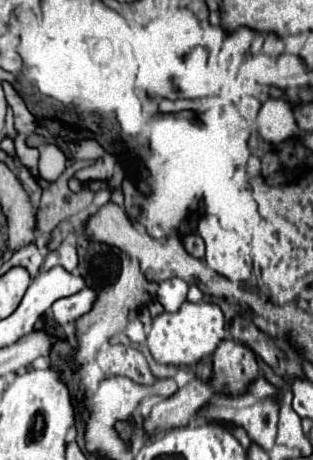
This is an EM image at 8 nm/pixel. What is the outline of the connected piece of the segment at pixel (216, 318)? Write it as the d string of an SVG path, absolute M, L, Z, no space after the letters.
M186 301L176 313L162 313L152 321L152 331L146 345L158 363L166 365L190 365L214 353L218 343L226 337L226 321L218 305L214 303L190 303Z

